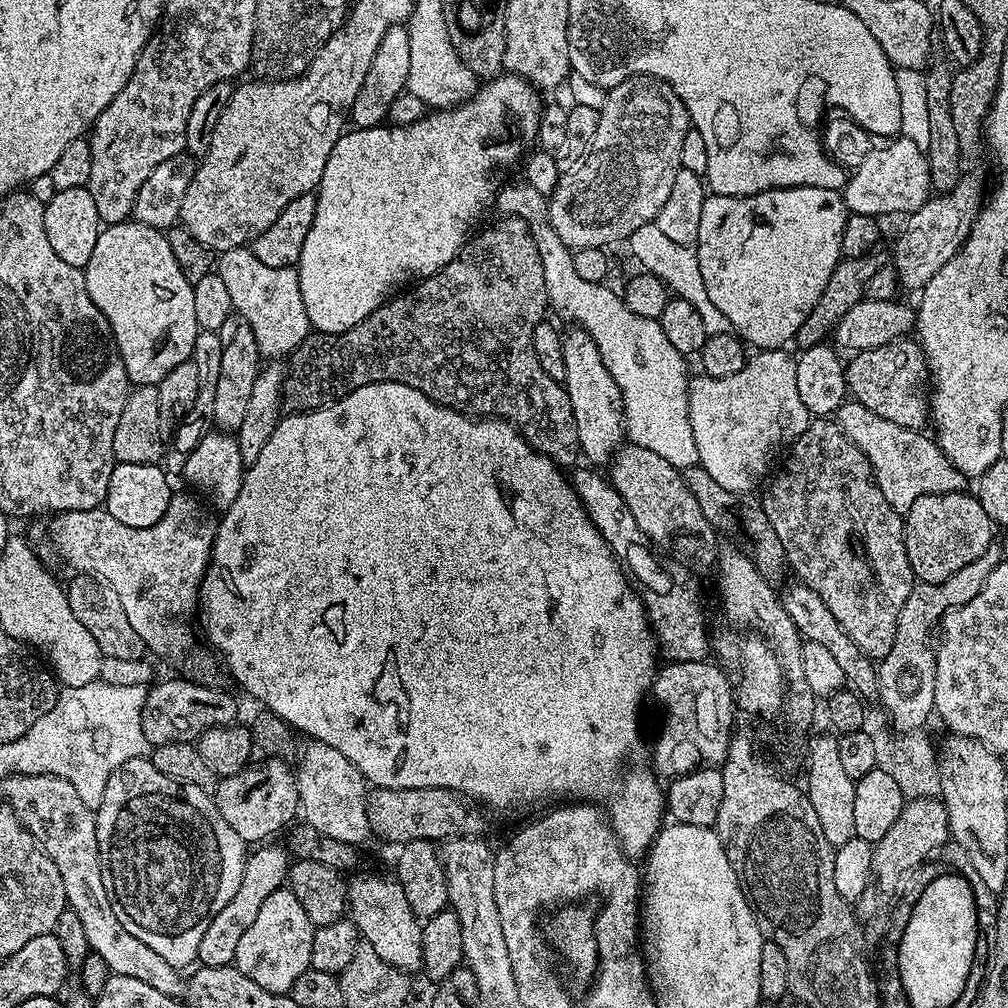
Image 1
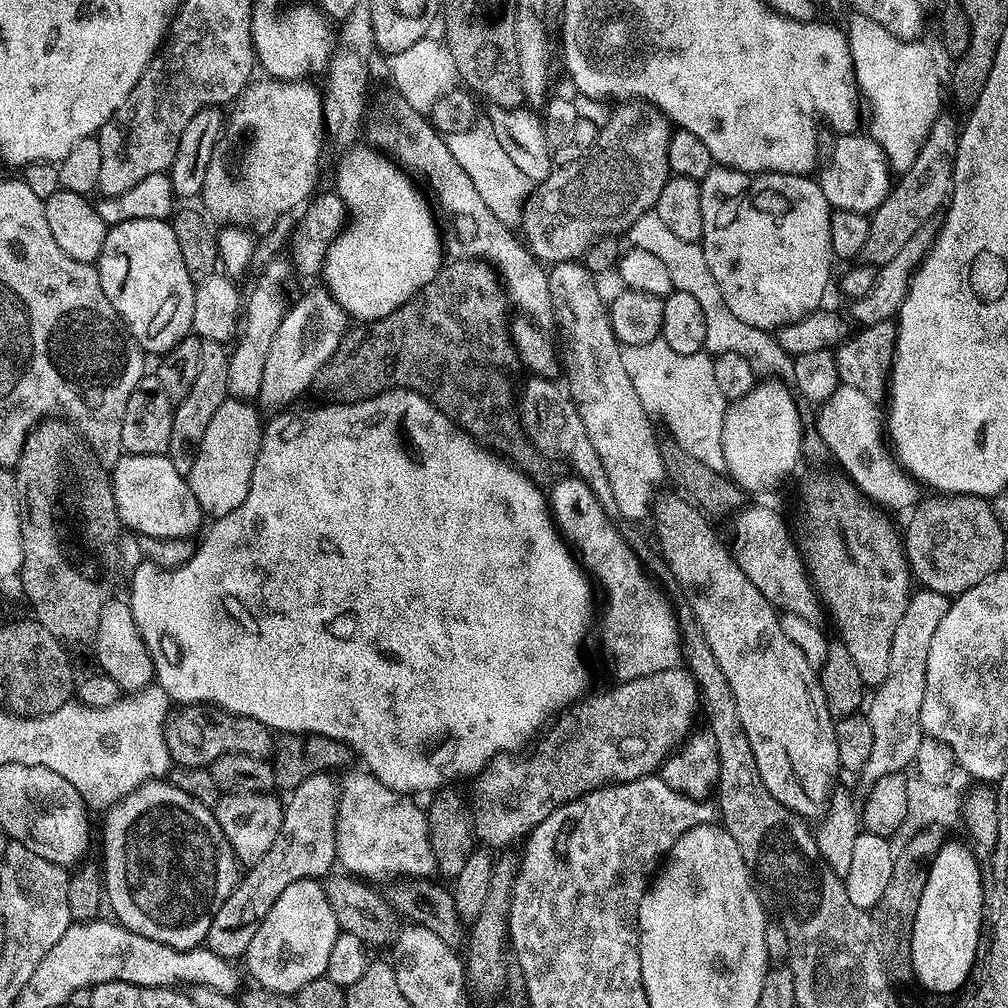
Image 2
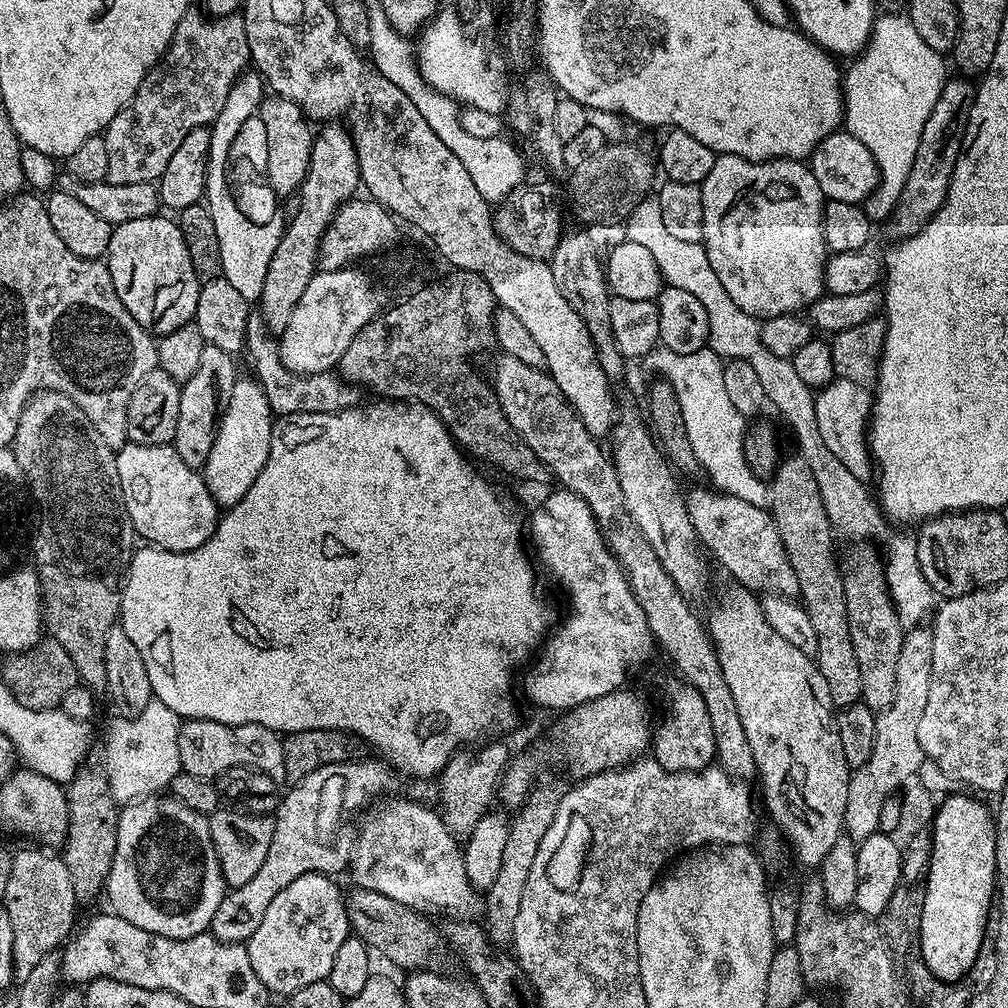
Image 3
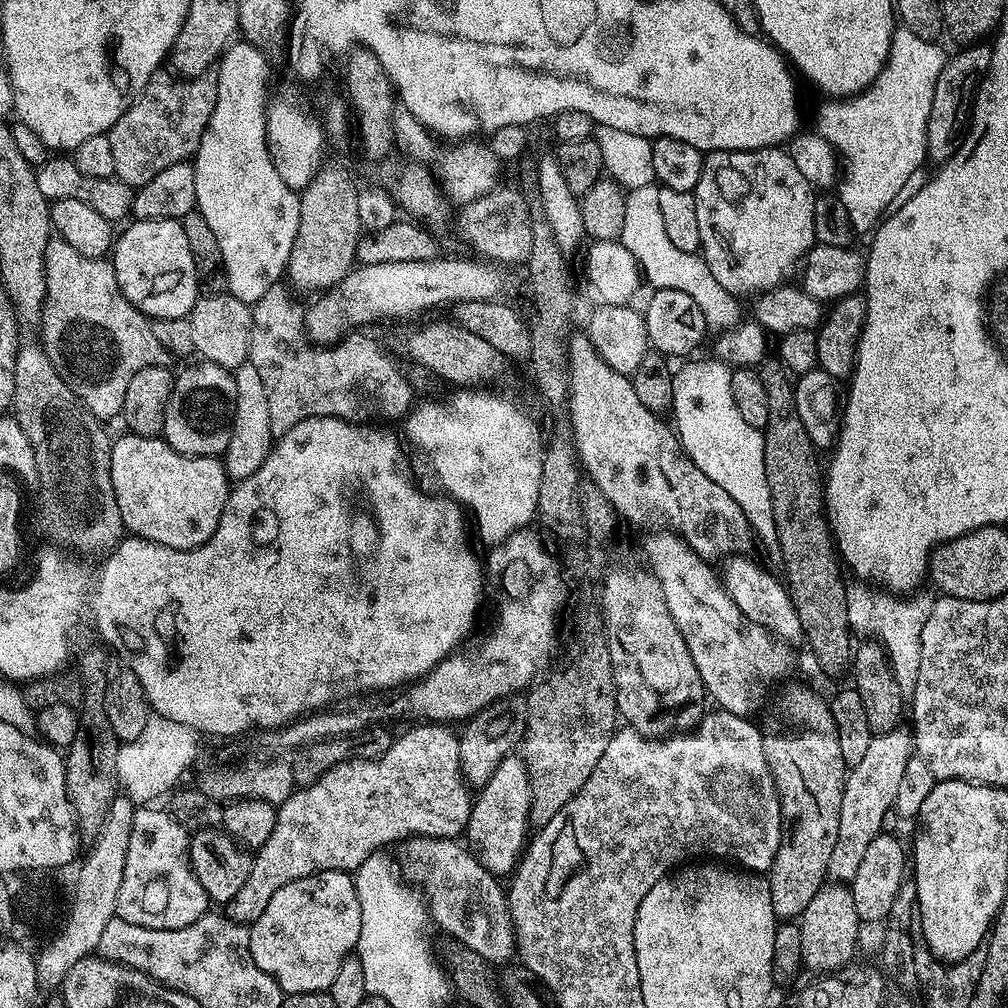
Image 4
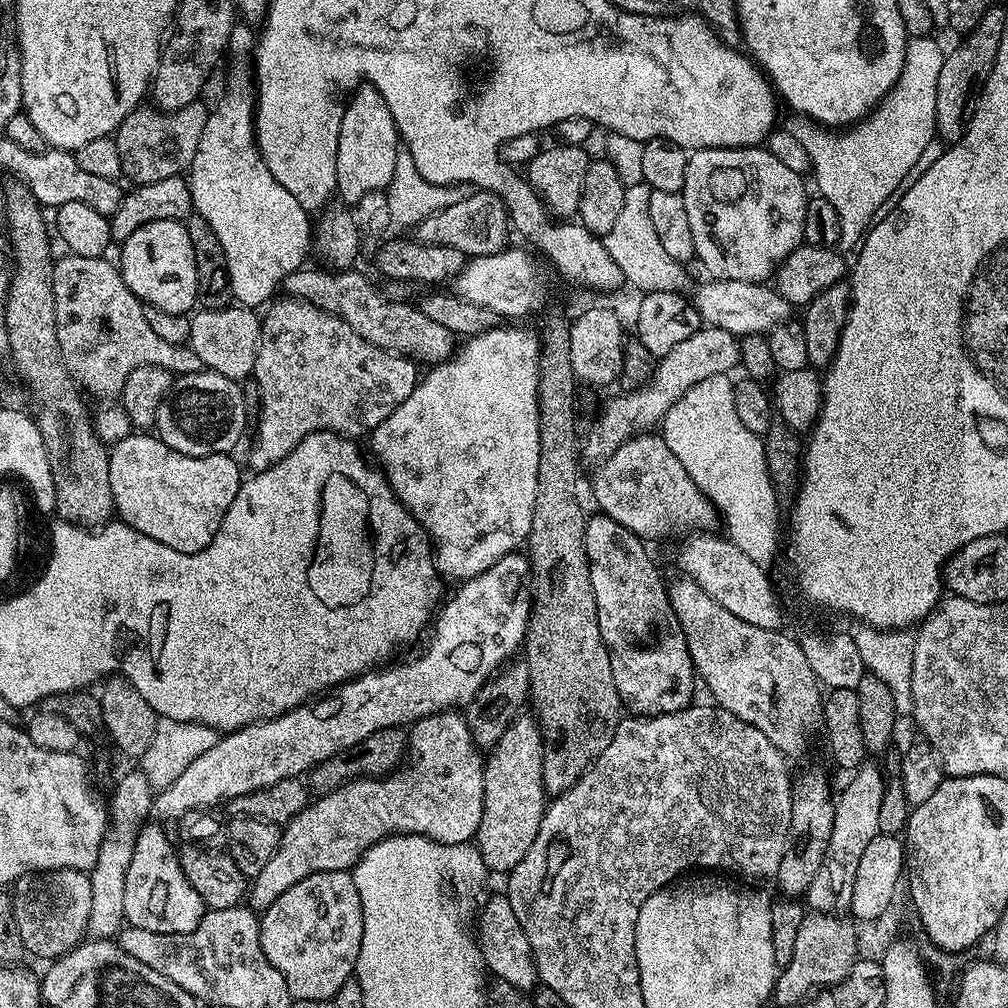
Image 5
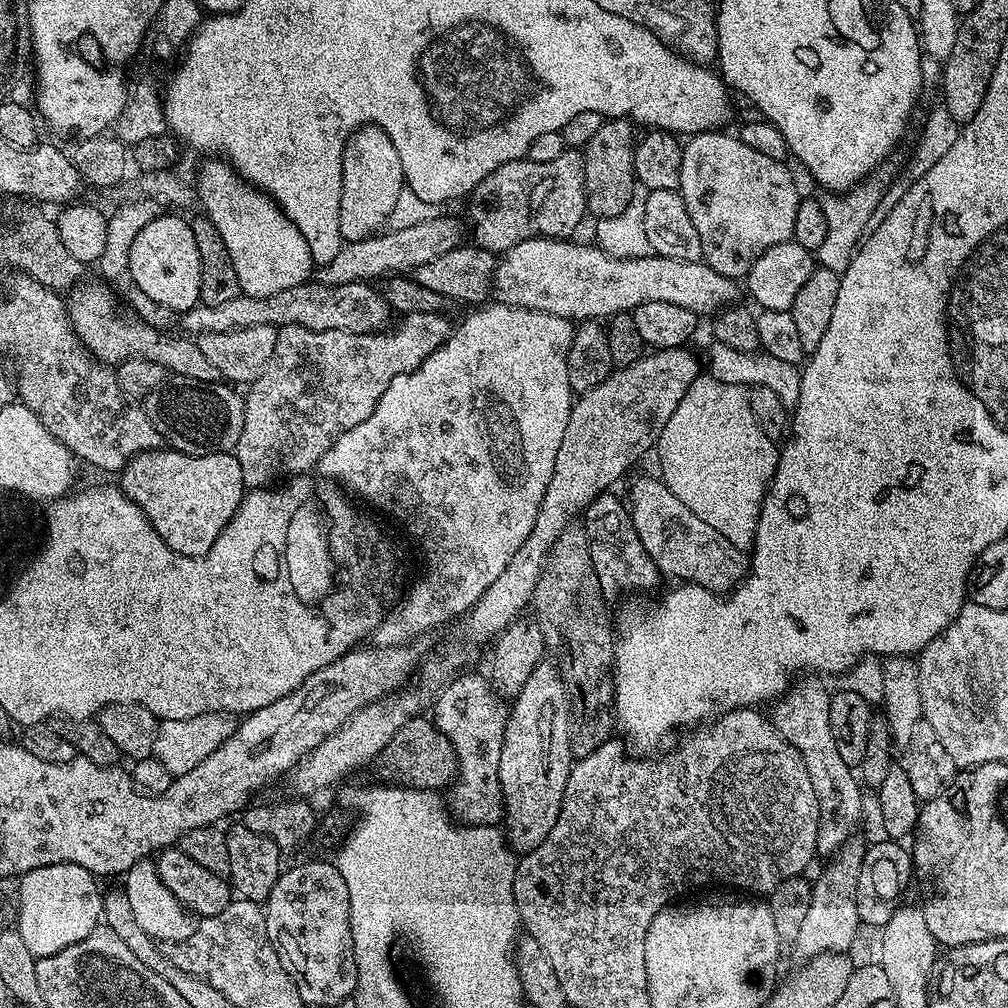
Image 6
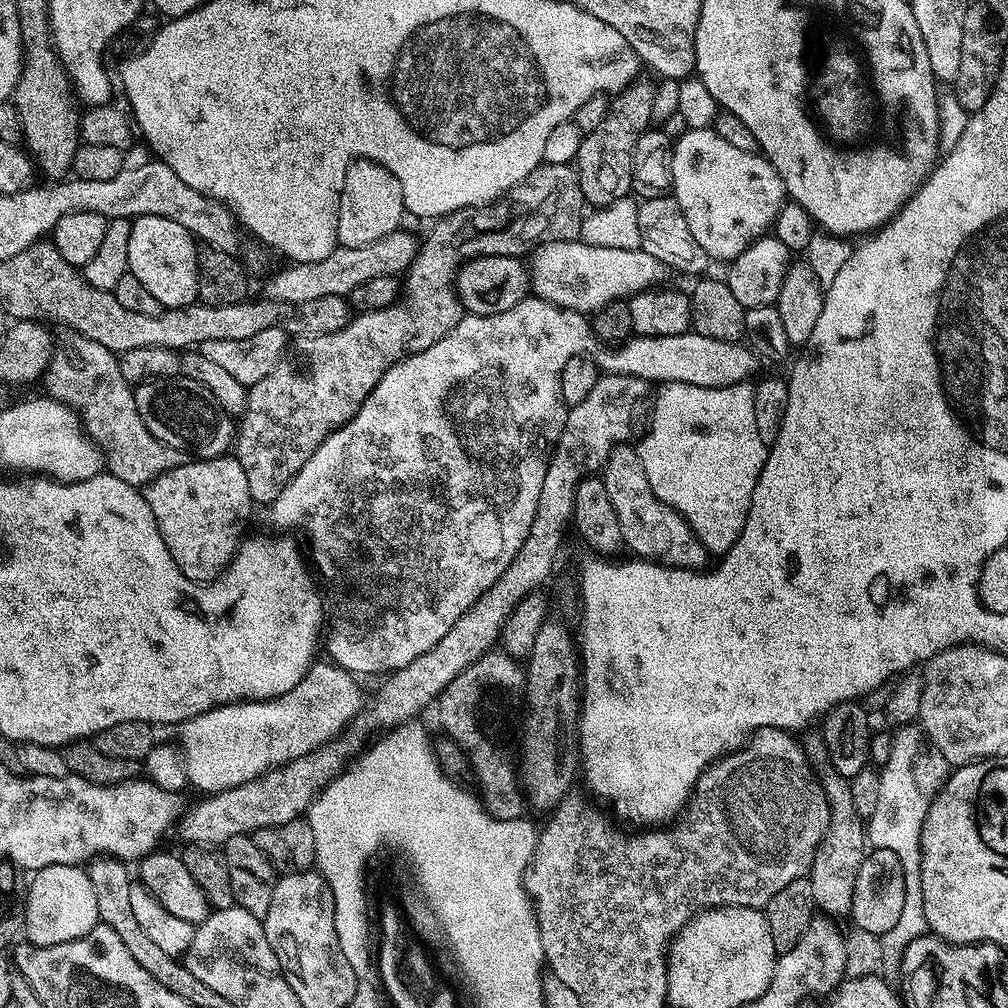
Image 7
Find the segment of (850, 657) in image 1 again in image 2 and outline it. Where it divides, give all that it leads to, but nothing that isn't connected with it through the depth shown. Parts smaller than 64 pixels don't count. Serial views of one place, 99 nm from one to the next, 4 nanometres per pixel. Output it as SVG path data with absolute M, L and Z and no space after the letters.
M750 508L739 517L741 520L736 524L734 555L738 566L742 566L742 574L746 574L746 578L750 578L750 582L754 582L754 586L758 586L758 590L762 590L762 598L769 600L773 608L784 612L793 612L798 614L798 618L813 622L819 621L820 612L822 616L822 601L816 595L815 588L812 587L812 580L804 566L804 557L800 555L799 547L789 525L787 528L783 518L772 508Z

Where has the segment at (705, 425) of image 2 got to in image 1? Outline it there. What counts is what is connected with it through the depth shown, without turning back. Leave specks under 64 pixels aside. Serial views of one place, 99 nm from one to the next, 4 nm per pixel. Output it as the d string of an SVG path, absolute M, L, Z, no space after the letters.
M563 277L558 282L551 285L548 291L548 302L553 309L560 308L560 312L568 320L577 320L579 327L588 333L588 336L598 346L598 354L602 354L602 362L606 362L606 370L610 370L610 374L614 378L614 382L618 382L618 390L624 399L624 431L627 439L631 443L638 446L646 446L646 450L654 450L654 454L666 458L666 462L670 462L670 466L678 469L695 468L699 465L698 446L694 442L694 430L690 426L690 414L688 413L688 381L690 379L690 371L688 372L689 361L678 350L674 350L674 346L670 346L666 334L662 334L662 326L659 320L651 320L650 318L642 318L638 314L634 314L624 305L623 299L619 295L616 296L608 289L608 286L597 286L590 282L582 282L581 280L570 282Z

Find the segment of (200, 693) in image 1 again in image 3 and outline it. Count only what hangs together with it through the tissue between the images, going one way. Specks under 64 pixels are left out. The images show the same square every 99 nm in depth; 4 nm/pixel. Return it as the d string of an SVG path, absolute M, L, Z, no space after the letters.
M184 720L178 734L178 758L183 771L194 774L203 780L215 781L226 770L231 768L254 768L257 772L264 772L271 780L284 780L284 759L282 750L284 741L281 733L270 730L261 724L223 724L209 720Z

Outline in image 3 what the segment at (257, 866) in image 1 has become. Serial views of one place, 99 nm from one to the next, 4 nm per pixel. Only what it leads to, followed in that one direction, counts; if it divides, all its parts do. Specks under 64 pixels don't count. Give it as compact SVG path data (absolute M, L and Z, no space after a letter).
M365 758L353 764L322 766L322 770L314 770L314 774L306 774L306 778L295 781L289 787L292 789L283 793L280 807L274 813L276 825L262 867L246 886L233 888L224 895L218 910L214 910L212 935L222 942L244 944L254 930L258 930L262 918L266 918L266 909L274 902L274 894L286 890L294 878L311 872L337 874L343 868L345 871L350 864L350 832L348 836L348 816L344 807L349 804L352 808L360 808L371 796L383 797L383 792L392 784L392 776L393 769L383 759Z

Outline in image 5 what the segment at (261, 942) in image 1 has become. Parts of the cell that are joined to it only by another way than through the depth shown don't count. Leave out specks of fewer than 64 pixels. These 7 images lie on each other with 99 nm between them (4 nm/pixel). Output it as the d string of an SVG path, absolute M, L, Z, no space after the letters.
M351 871L319 872L294 882L260 916L266 958L286 978L293 1000L331 1000L342 982L353 979L362 946L362 902Z

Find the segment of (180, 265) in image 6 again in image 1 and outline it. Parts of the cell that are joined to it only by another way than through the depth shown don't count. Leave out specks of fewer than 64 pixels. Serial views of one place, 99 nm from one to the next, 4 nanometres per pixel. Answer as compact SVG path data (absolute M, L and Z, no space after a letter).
M131 218L125 220L122 224L110 224L101 227L100 233L98 234L98 242L94 242L94 251L90 253L90 262L86 262L86 266L82 271L86 278L86 290L90 290L90 298L94 302L94 306L98 306L98 310L102 310L106 322L110 322L112 336L116 339L116 349L120 351L120 357L126 366L129 381L133 385L160 384L162 378L166 378L166 374L170 374L170 370L174 370L174 366L178 366L181 362L186 362L192 358L194 338L198 331L196 319L194 318L193 285L186 278L186 274L182 274L182 270L178 270L178 262L174 262L174 253L170 250L168 237L161 229L151 228L145 224L138 224Z

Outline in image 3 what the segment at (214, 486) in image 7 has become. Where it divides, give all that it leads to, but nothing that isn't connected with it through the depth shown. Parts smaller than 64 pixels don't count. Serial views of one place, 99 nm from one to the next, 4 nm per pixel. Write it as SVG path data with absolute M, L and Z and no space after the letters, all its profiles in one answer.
M131 442L116 452L118 466L118 482L122 482L122 498L124 510L132 523L133 533L140 536L141 541L149 545L165 548L167 552L193 552L198 546L212 537L218 519L218 505L204 481L203 475L197 469L186 466L182 458L178 458L172 444L162 446L142 446Z

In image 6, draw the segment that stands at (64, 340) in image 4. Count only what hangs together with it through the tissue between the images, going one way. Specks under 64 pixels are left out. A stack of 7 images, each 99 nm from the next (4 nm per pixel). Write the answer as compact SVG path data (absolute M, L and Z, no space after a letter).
M89 282L81 283L79 286L71 289L67 293L66 296L66 303L68 306L68 317L70 318L70 322L74 326L74 330L78 334L78 338L81 340L83 344L88 347L88 349L91 350L92 355L96 356L98 359L104 361L105 364L109 366L119 366L120 363L122 363L124 360L130 359L132 356L141 356L142 358L146 358L150 362L158 362L158 366L162 366L166 370L171 370L172 368L174 371L177 372L177 377L183 378L185 381L188 382L199 382L201 384L212 384L213 382L219 381L221 379L220 371L218 370L218 366L213 366L213 364L207 360L206 354L202 354L202 350L200 349L199 343L195 339L189 338L187 335L179 334L180 336L172 336L176 334L169 334L168 332L156 332L151 328L150 326L146 326L142 323L142 321L133 318L131 315L126 314L124 317L122 313L118 312L116 310L116 300L114 297L112 297L112 292L107 283L99 282L100 284L88 284Z

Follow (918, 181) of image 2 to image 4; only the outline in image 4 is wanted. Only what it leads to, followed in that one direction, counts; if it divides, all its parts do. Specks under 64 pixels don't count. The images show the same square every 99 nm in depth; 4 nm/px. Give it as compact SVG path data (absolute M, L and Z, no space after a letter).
M977 42L960 50L956 57L949 59L944 65L942 74L938 74L938 82L934 86L934 102L930 102L930 118L926 126L926 146L931 159L943 162L951 158L960 148L972 115L972 101L976 98L976 90L980 87L988 67L992 49L987 43Z

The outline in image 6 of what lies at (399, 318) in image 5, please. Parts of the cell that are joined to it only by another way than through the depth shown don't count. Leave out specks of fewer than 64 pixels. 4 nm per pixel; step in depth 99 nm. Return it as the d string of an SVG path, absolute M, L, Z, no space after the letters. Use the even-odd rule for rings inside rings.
M305 282L281 290L269 297L248 297L243 294L234 298L234 302L226 302L223 306L211 308L199 303L189 308L182 316L183 331L188 334L205 332L236 332L246 326L270 326L277 330L293 324L306 330L342 330L362 334L375 334L389 327L388 319L394 316L383 295L376 292L371 283L350 282L349 284L321 284ZM313 283L313 284L312 284ZM196 332L196 333L192 333Z

